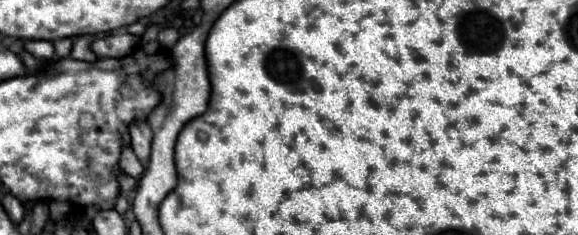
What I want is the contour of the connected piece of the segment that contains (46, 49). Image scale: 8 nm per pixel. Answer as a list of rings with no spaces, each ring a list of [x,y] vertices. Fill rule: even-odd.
[[[27,40],[24,49],[41,60],[52,59],[55,54],[53,43],[47,40]]]

